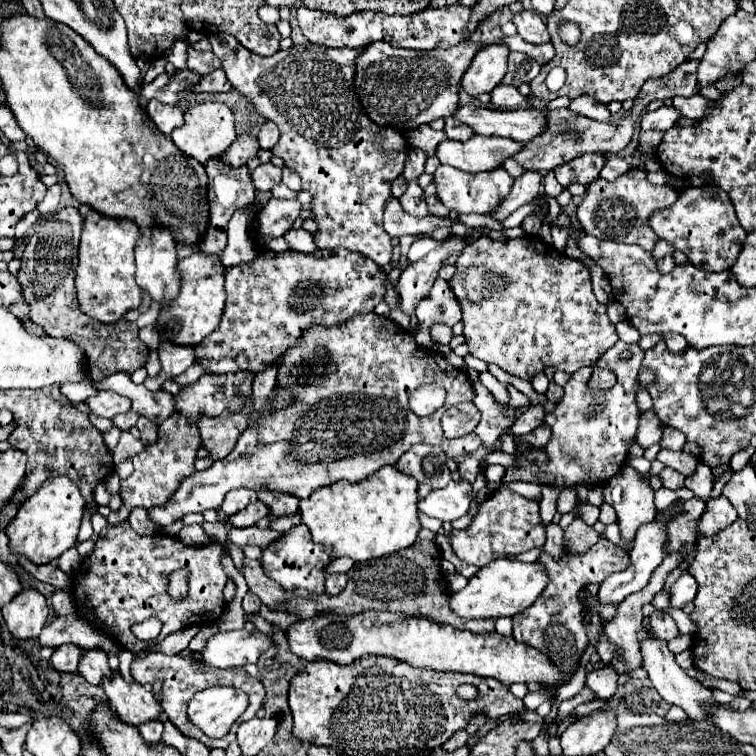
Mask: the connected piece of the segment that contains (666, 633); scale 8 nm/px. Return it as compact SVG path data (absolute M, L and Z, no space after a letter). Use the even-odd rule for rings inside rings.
M652 611L648 617L648 627L652 631L652 637L656 637L660 641L670 641L670 639L678 637L678 627L676 627L674 619L664 611Z

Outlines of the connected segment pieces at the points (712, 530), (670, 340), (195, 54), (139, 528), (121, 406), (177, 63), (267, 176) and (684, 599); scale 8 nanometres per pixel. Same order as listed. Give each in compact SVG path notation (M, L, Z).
M718 495L714 499L706 501L706 511L702 513L702 519L698 519L698 531L696 537L714 537L718 531L726 529L730 523L738 519L734 507L724 495Z
M660 333L668 345L668 351L670 353L678 353L678 351L684 351L686 349L686 339L682 339L682 335L670 335L670 333Z
M188 49L188 69L196 71L198 75L208 75L210 71L220 69L220 59L212 51L194 51Z
M136 507L134 511L130 511L128 521L130 521L132 529L134 529L138 535L154 535L154 533L158 533L158 527L156 527L154 523L150 523L148 509L144 509L144 507Z
M100 391L94 397L88 397L84 403L90 407L92 413L106 417L106 419L112 419L114 415L130 411L130 399L126 399L114 391Z
M177 41L172 49L166 53L166 60L174 65L179 70L186 68L188 44L184 41Z
M262 163L252 171L252 179L258 191L272 191L272 187L282 179L282 169L272 163Z
M682 573L680 579L670 587L672 593L672 609L680 609L684 603L690 603L696 597L698 583L692 579L690 573Z

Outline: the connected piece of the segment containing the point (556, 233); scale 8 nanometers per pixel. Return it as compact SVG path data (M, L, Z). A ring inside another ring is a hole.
M550 225L550 231L554 249L557 251L565 249L566 241L569 236L566 227L554 227L554 225Z

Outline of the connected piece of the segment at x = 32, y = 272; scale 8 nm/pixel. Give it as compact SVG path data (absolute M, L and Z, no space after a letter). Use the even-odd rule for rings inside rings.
M74 207L54 211L38 221L32 245L26 245L22 253L22 267L18 273L22 297L30 307L30 319L34 323L38 323L50 337L66 337L74 341L88 355L94 379L112 375L116 371L134 373L136 369L144 367L148 359L146 345L138 339L138 325L126 319L104 325L84 315L78 307L74 277L82 223L84 219Z

